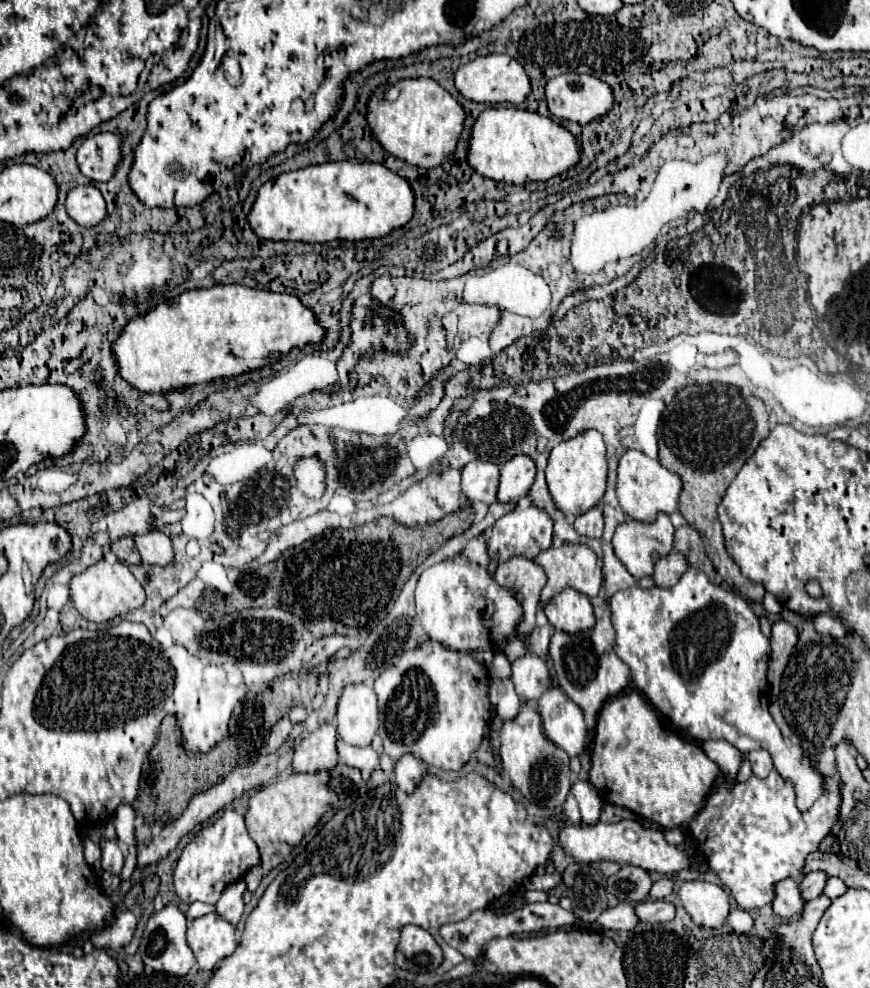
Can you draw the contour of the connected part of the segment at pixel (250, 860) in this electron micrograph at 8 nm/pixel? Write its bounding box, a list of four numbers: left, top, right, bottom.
[174,810,260,904]

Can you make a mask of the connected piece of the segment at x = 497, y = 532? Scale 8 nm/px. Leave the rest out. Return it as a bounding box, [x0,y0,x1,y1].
[486,506,552,564]

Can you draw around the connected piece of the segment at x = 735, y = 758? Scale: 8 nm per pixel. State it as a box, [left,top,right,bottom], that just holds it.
[702,740,744,778]

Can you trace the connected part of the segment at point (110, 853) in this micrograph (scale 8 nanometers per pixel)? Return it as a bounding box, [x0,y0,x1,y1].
[102,840,124,874]

